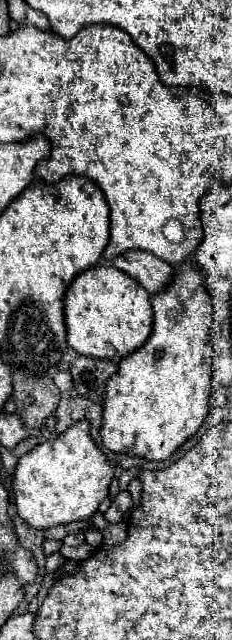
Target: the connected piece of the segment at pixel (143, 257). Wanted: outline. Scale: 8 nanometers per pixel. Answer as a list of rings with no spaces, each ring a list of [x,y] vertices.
[[[128,250],[120,254],[114,258],[114,266],[140,282],[150,294],[164,290],[164,286],[168,286],[174,276],[174,268],[170,264],[142,250]]]

